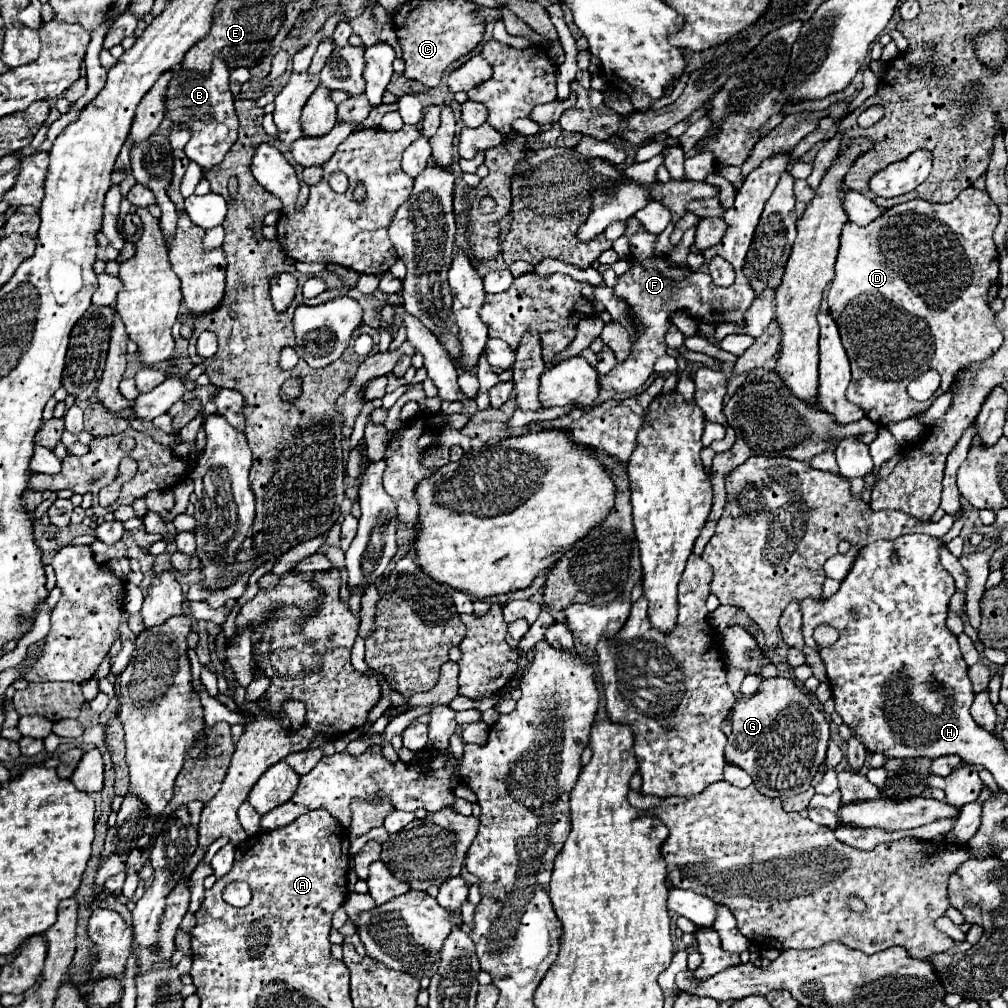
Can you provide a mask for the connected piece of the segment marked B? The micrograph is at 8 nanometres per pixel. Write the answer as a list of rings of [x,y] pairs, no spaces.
[[[216,56],[208,74],[196,74],[186,68],[174,68],[170,70],[170,74],[172,78],[168,82],[168,92],[164,100],[166,116],[172,120],[172,126],[188,126],[192,138],[186,144],[184,152],[192,162],[208,170],[214,164],[220,164],[228,148],[238,138],[238,118],[234,114],[234,98],[228,88],[230,68],[220,56]]]

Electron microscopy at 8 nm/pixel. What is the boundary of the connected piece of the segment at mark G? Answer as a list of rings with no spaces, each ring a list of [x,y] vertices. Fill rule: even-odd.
[[[776,676],[768,678],[760,684],[756,694],[742,696],[732,708],[732,734],[728,736],[728,744],[724,750],[724,758],[730,764],[746,770],[760,792],[772,798],[786,800],[810,788],[812,778],[818,772],[818,766],[826,758],[826,748],[830,740],[830,728],[826,716],[814,706],[808,694],[804,694],[792,680]]]

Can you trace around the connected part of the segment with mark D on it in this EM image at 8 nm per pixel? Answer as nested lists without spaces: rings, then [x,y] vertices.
[[[970,186],[946,204],[914,198],[884,210],[872,224],[844,224],[828,306],[852,366],[846,398],[860,406],[874,424],[886,426],[910,416],[920,416],[932,406],[934,400],[918,402],[906,392],[906,386],[926,370],[936,370],[942,376],[934,392],[934,398],[938,398],[952,386],[960,370],[984,362],[1002,346],[1002,332],[994,326],[994,310],[990,308],[990,302],[1000,290],[998,252],[992,240],[998,218],[998,208],[988,192]]]

